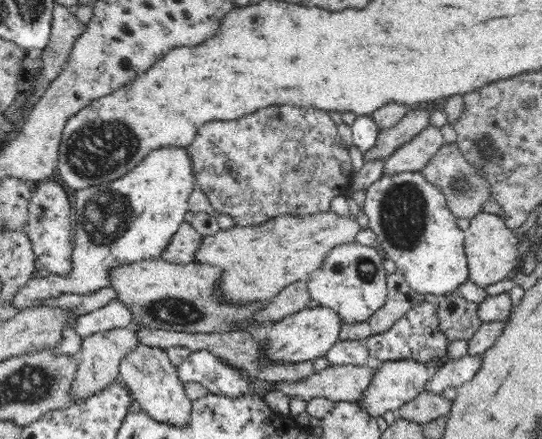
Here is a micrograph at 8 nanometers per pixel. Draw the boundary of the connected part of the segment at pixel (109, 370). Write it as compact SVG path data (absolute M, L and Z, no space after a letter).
M131 326L98 332L86 337L81 342L79 367L73 380L71 394L73 396L91 396L111 385L119 378L119 366L123 358L137 346L139 338Z

